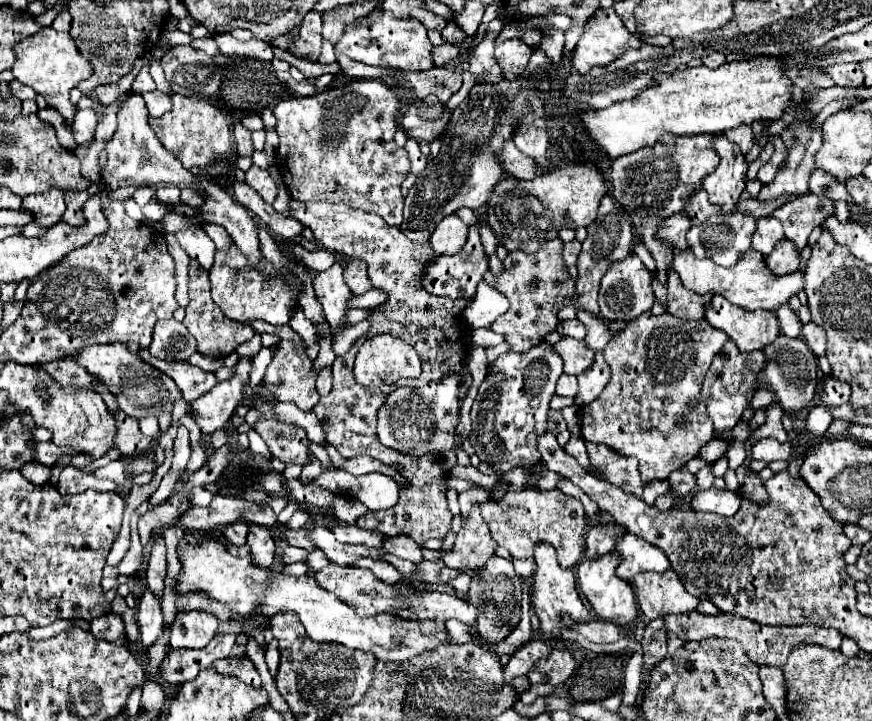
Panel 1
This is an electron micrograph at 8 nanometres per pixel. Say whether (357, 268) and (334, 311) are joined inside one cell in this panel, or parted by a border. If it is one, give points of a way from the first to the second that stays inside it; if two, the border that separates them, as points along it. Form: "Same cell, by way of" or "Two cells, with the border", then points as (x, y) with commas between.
Two cells, with the border (343, 262), (343, 278), (345, 284), (347, 284), (348, 286), (348, 289), (351, 289), (351, 292), (354, 294), (354, 296)

